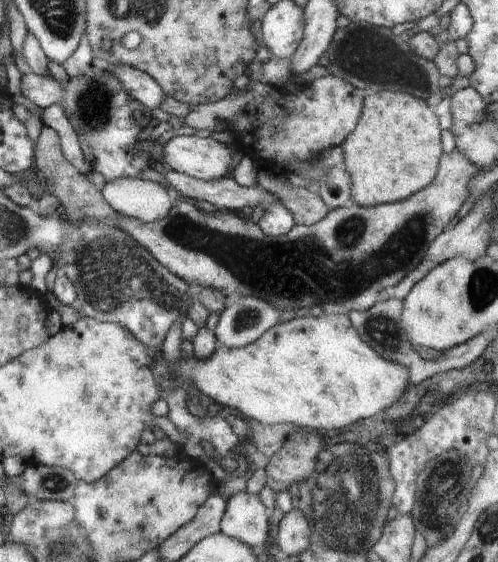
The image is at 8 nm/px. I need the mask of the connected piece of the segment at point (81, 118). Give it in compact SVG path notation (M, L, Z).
M94 63L81 78L68 78L62 84L55 78L43 78L35 73L26 74L22 78L22 93L29 100L41 107L60 104L65 111L68 121L77 133L80 142L87 142L91 146L95 159L95 172L105 176L106 182L121 177L137 177L139 172L151 167L151 160L145 152L134 154L133 148L137 135L141 129L131 115L129 102L131 97L122 89L121 83L115 75L104 66Z

